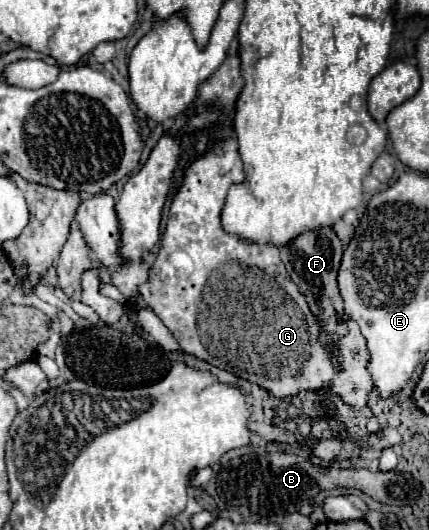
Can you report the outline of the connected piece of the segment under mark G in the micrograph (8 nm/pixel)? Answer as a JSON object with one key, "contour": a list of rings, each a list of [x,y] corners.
{"contour":[[[235,140],[213,146],[211,152],[197,158],[189,166],[181,190],[171,202],[171,214],[165,226],[157,262],[151,268],[151,278],[139,288],[141,298],[153,308],[153,312],[171,330],[171,334],[179,340],[181,348],[187,354],[197,356],[221,370],[227,370],[237,378],[257,384],[273,398],[283,400],[303,390],[317,392],[319,386],[327,386],[327,382],[331,382],[331,386],[335,386],[331,394],[337,394],[353,410],[363,410],[375,384],[371,382],[371,372],[367,370],[371,354],[367,354],[367,342],[363,342],[359,324],[347,318],[347,326],[351,326],[349,336],[353,340],[339,338],[335,354],[327,354],[327,350],[319,346],[319,326],[315,326],[315,316],[311,314],[311,308],[307,306],[303,294],[299,294],[297,286],[291,282],[279,258],[277,246],[247,242],[223,230],[221,210],[225,206],[227,190],[233,184],[241,184],[243,180],[245,172]]]}

